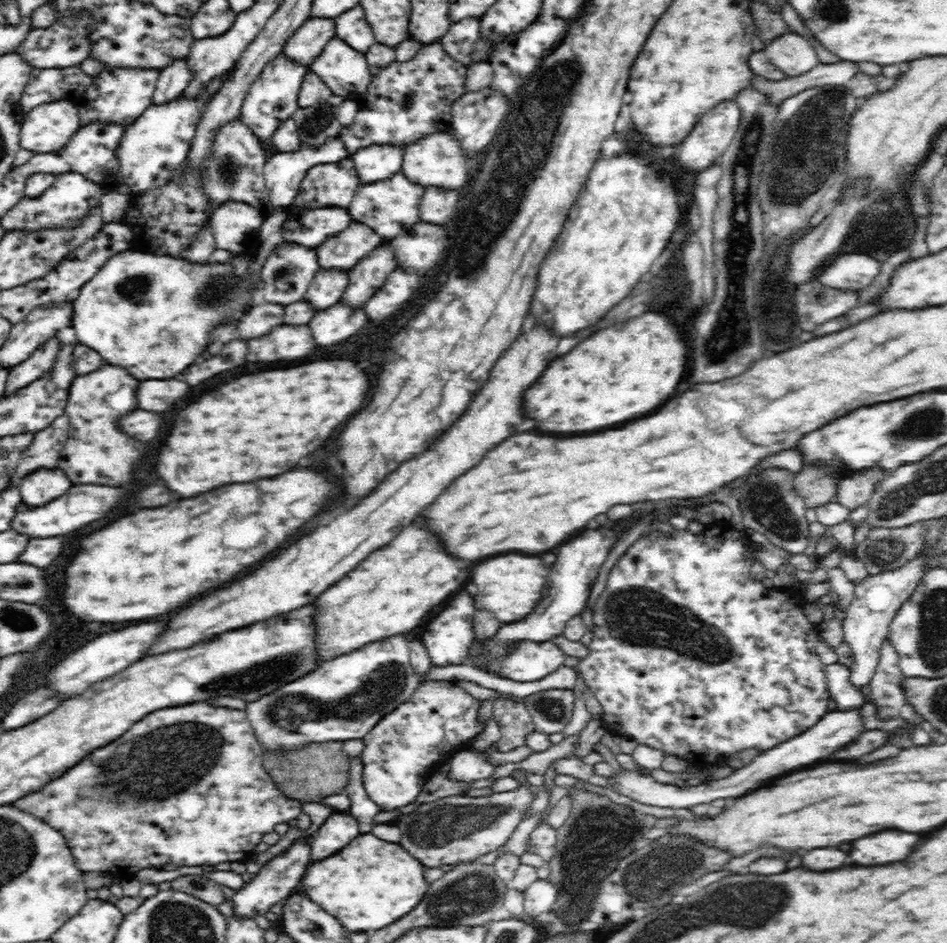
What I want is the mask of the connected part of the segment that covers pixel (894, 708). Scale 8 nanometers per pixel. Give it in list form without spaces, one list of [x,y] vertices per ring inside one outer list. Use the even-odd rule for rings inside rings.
[[[886,638],[880,646],[880,658],[878,666],[875,668],[874,676],[869,682],[871,700],[876,707],[876,716],[881,720],[890,720],[893,716],[900,714],[902,706],[906,705],[906,699],[904,699],[902,682],[903,672],[899,665],[899,656],[896,652],[893,644]]]

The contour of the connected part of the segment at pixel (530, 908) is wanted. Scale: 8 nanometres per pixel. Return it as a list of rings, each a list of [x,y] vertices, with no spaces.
[[[536,879],[526,890],[523,890],[524,910],[528,916],[540,916],[542,912],[553,910],[558,898],[558,891],[550,879]]]

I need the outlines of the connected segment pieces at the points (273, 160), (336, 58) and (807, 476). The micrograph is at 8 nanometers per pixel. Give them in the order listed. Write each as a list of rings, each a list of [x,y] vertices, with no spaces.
[[[330,136],[330,138],[326,138],[326,142],[322,142],[322,144],[318,144],[318,146],[304,146],[301,150],[298,150],[298,152],[275,153],[266,161],[263,172],[266,178],[265,183],[271,203],[276,207],[293,204],[296,196],[298,196],[298,186],[310,168],[316,167],[319,164],[338,162],[338,160],[344,160],[346,156],[350,155],[348,155],[348,151],[346,151],[346,145],[343,144],[338,136]]]
[[[334,38],[334,44],[326,44],[326,52],[322,51],[318,60],[310,65],[331,92],[347,99],[364,94],[371,82],[370,66],[362,52],[354,52],[348,44]]]
[[[804,466],[792,476],[795,491],[804,499],[806,508],[832,503],[837,494],[838,476],[829,467]]]

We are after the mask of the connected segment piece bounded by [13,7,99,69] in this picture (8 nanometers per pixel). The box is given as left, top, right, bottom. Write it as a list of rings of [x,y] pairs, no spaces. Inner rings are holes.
[[[95,7],[92,10],[79,9],[76,20],[60,17],[48,28],[34,28],[26,35],[25,40],[14,48],[13,52],[22,56],[22,59],[26,60],[26,63],[30,63],[32,68],[48,69],[77,66],[89,56],[89,31],[96,26],[97,17],[99,15],[95,13]]]

